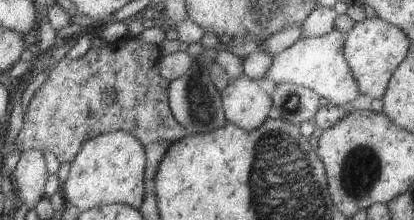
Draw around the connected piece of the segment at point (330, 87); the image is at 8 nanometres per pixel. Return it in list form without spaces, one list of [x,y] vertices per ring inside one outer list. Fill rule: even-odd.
[[[334,27],[322,36],[299,38],[293,45],[272,57],[272,64],[263,78],[273,81],[274,84],[291,82],[302,85],[326,99],[329,104],[342,106],[350,103],[360,91],[344,56],[344,37]]]

